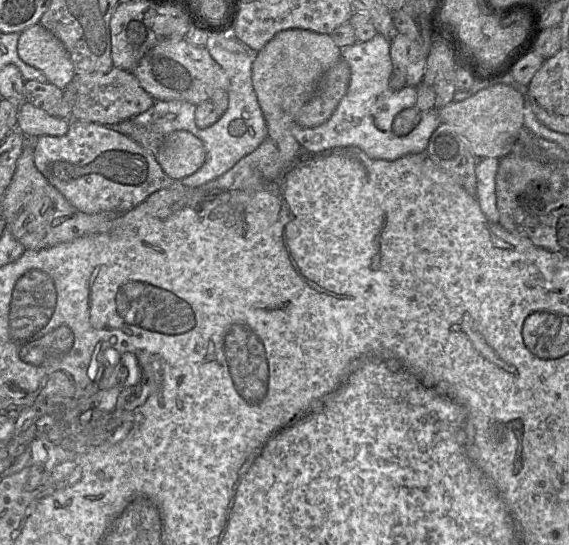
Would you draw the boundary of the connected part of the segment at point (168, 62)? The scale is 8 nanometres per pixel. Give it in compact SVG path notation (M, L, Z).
M186 38L165 39L155 45L133 70L141 86L155 100L181 100L195 105L210 100L217 89L227 90L229 79L205 46L196 46Z

